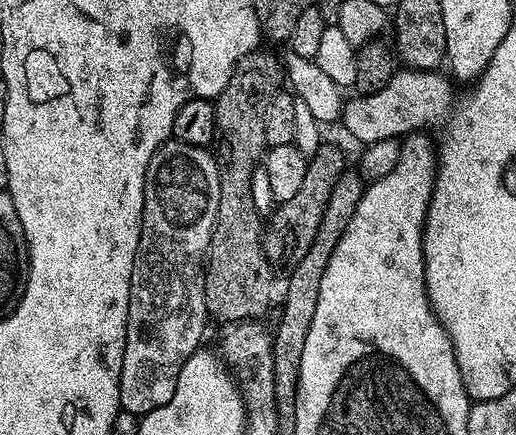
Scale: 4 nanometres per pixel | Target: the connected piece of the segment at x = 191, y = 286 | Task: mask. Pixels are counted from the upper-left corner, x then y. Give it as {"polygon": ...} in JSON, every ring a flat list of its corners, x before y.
{"polygon":[[172,139,160,145,147,167,141,238,131,271,125,354,119,378,119,405,126,413,144,415,155,411,155,407,163,407,163,403,175,393,175,383,183,363,202,348,205,321,210,320,205,302,205,253,209,250,218,207,216,156,208,148,185,145]]}

